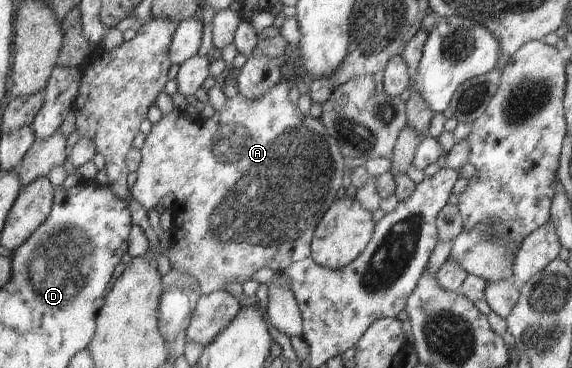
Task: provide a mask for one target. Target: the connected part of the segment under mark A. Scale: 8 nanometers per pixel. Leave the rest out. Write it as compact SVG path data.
M285 76L283 80L277 81L272 87L269 87L269 90L266 90L260 97L248 99L243 94L237 93L236 96L227 98L225 107L220 111L215 111L213 116L208 119L200 116L195 119L188 119L181 110L175 108L169 114L163 115L159 122L153 124L140 149L142 159L139 168L136 170L137 180L130 190L130 194L147 211L159 208L160 200L167 194L176 196L173 208L174 224L172 226L171 246L168 249L171 249L171 252L166 251L165 255L171 261L171 268L189 273L198 282L201 295L224 290L227 282L243 284L261 268L271 268L271 270L275 270L276 274L279 274L293 263L309 258L312 255L310 244L312 243L313 233L320 223L321 217L327 212L332 202L337 199L337 190L341 188L346 167L345 158L341 155L337 141L330 134L327 134L327 129L320 119L303 115L299 111L298 105L289 99L290 87L291 85Z

